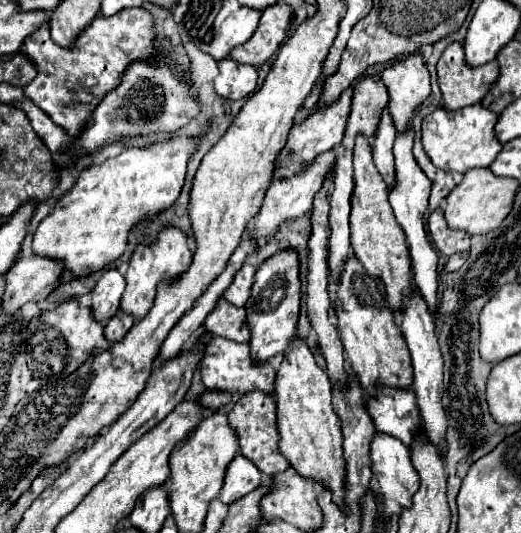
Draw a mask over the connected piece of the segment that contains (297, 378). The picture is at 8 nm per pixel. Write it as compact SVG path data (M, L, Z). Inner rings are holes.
M294 337L298 345L290 345L290 349L284 353L284 361L280 369L276 371L276 421L278 421L278 431L280 431L280 451L282 455L290 461L290 465L302 475L310 477L324 487L332 491L334 503L344 501L344 459L342 459L342 431L338 417L334 415L332 409L332 383L326 375L326 371L316 363L312 351L300 337Z

